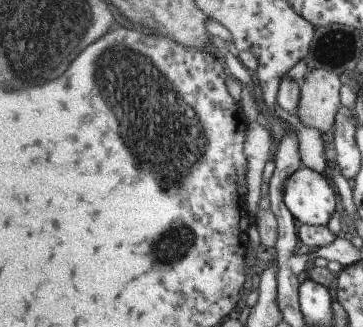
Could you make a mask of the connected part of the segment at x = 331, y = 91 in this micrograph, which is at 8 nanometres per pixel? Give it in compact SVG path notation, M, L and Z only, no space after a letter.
M311 70L300 85L300 102L297 116L301 123L325 134L331 130L337 112L342 107L340 88L342 83L335 72Z

